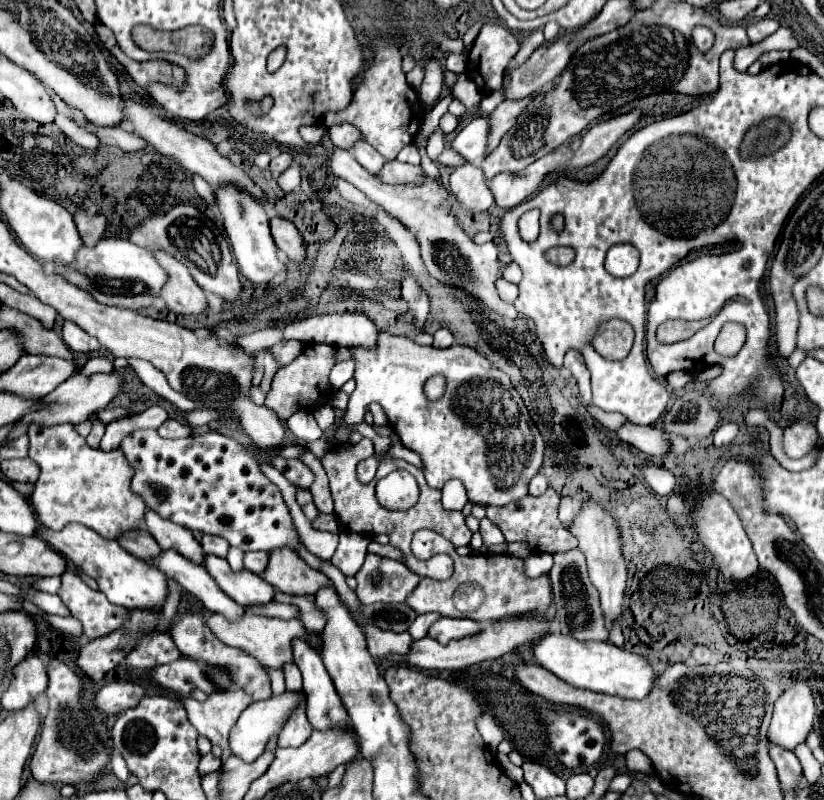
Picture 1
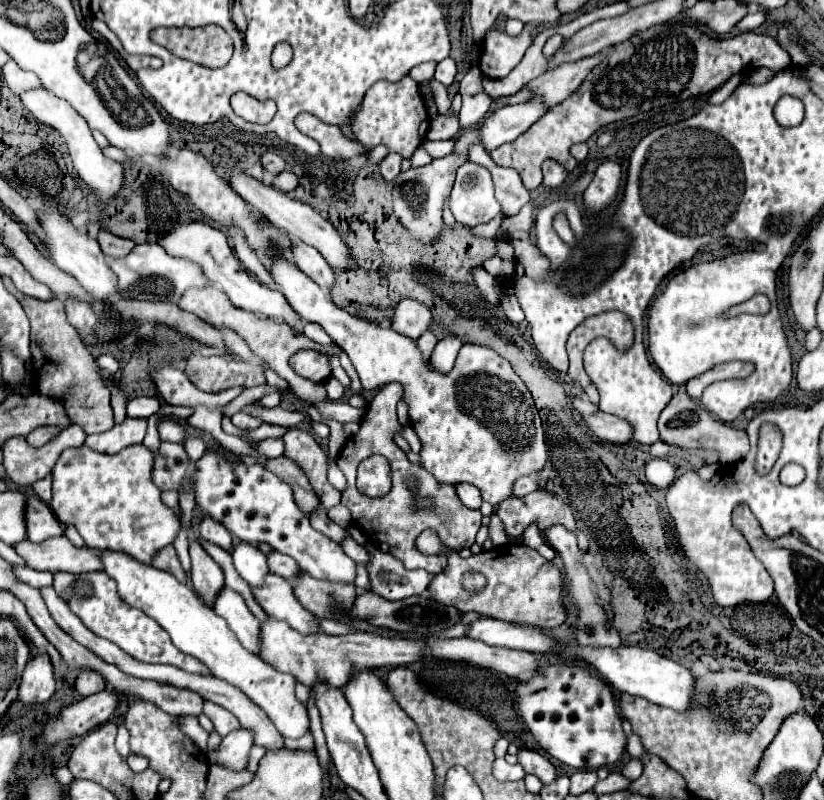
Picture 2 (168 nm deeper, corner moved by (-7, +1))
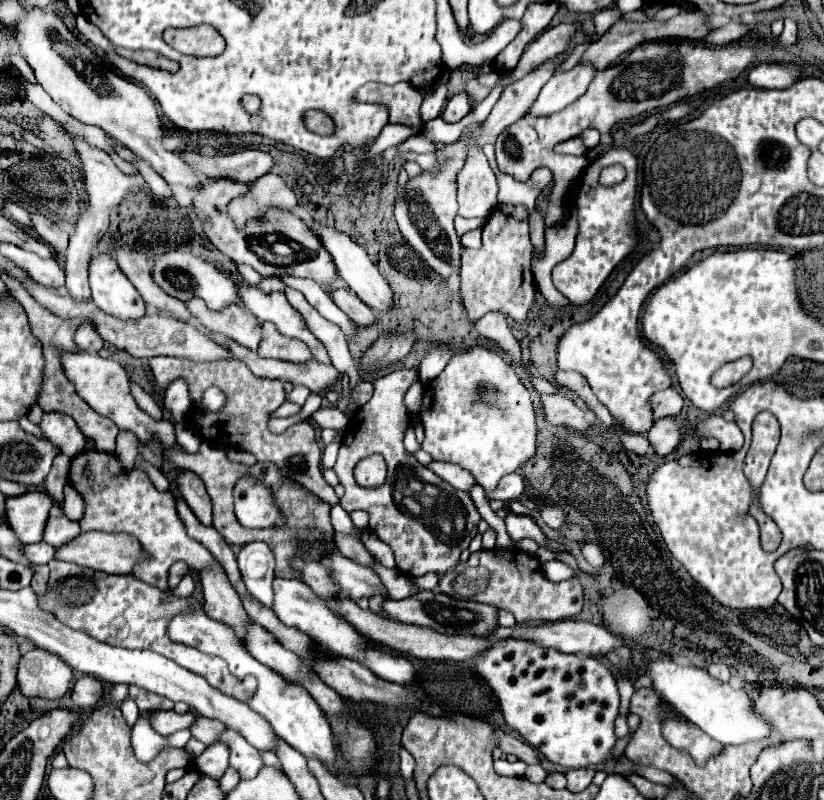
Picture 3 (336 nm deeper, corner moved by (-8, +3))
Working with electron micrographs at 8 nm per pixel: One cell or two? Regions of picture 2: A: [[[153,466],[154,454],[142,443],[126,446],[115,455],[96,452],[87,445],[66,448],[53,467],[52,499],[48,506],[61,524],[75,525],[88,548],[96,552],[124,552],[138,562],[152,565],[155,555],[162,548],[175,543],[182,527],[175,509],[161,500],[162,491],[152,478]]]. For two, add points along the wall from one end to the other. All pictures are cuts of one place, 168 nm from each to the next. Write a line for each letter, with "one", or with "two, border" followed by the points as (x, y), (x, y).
A: one

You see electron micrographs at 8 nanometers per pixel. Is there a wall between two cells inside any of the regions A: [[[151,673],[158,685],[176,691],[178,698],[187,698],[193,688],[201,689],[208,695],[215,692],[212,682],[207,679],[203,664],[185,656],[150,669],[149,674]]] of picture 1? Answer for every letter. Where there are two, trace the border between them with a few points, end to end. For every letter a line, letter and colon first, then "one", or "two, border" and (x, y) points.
A: one

